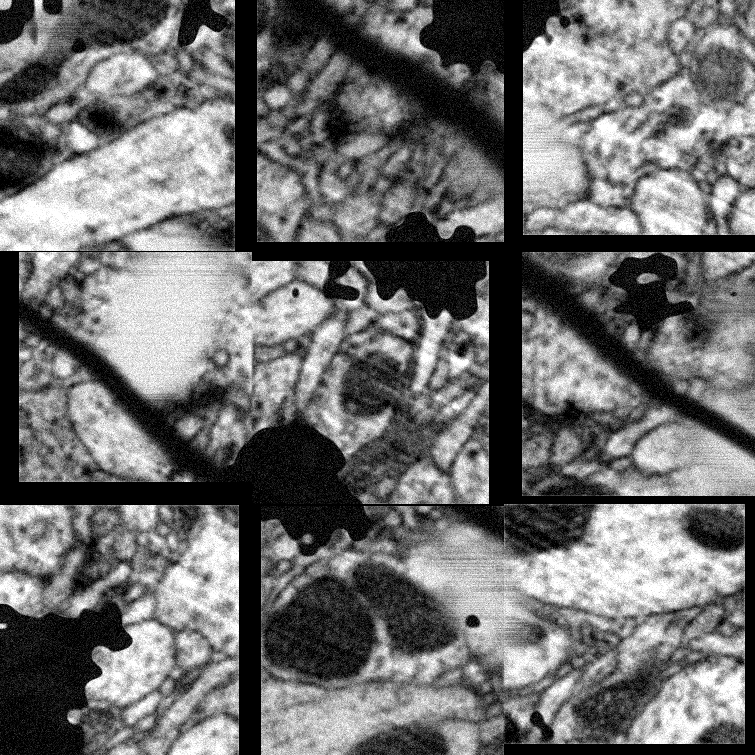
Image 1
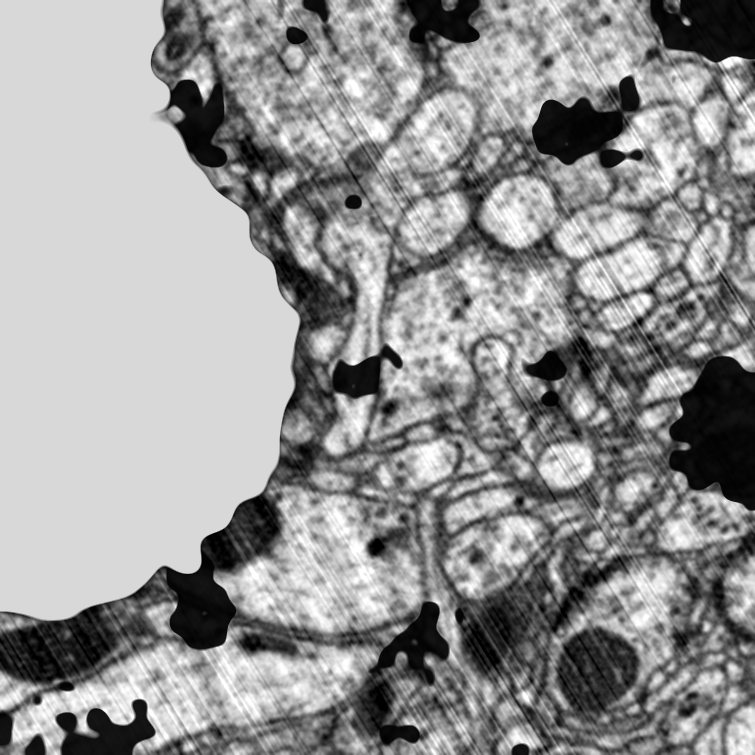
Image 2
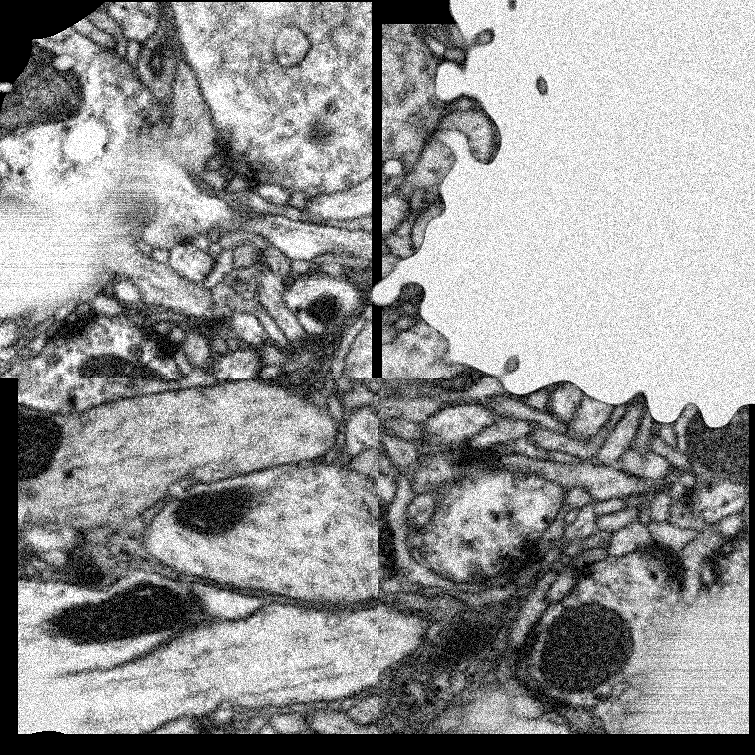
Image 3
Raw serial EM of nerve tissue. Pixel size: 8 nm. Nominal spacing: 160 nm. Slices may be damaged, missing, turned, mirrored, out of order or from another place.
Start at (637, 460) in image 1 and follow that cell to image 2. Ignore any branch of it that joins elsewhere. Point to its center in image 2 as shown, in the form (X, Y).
(416, 468)

